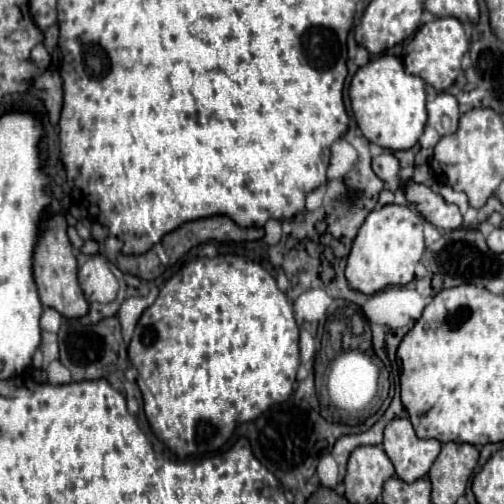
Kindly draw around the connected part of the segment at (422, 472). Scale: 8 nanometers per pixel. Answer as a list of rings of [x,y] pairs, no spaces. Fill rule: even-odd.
[[[407,417],[393,419],[385,427],[383,447],[395,465],[397,477],[405,483],[425,477],[441,451],[441,443],[437,439],[419,439]]]

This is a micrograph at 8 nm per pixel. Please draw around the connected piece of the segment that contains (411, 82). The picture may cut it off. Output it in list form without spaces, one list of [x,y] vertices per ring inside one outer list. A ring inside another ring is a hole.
[[[380,55],[371,59],[353,75],[349,99],[365,139],[385,149],[411,149],[425,129],[425,83],[419,77],[407,75],[403,71],[402,60],[393,55]]]

